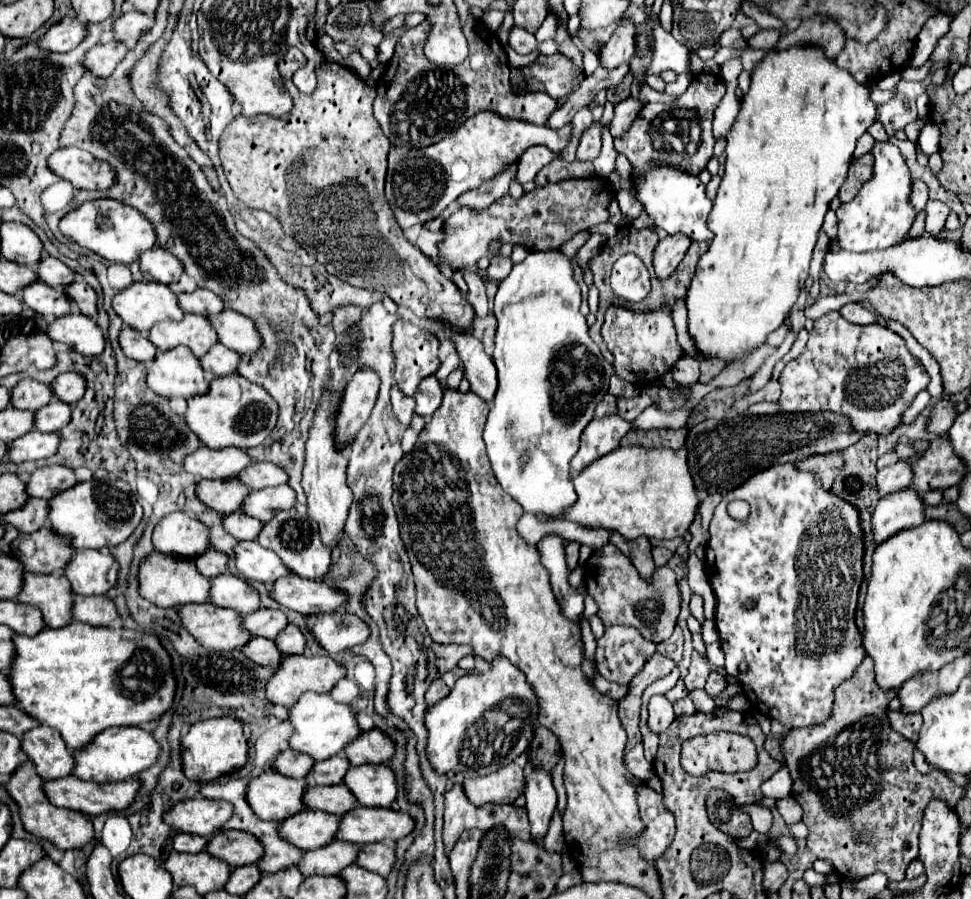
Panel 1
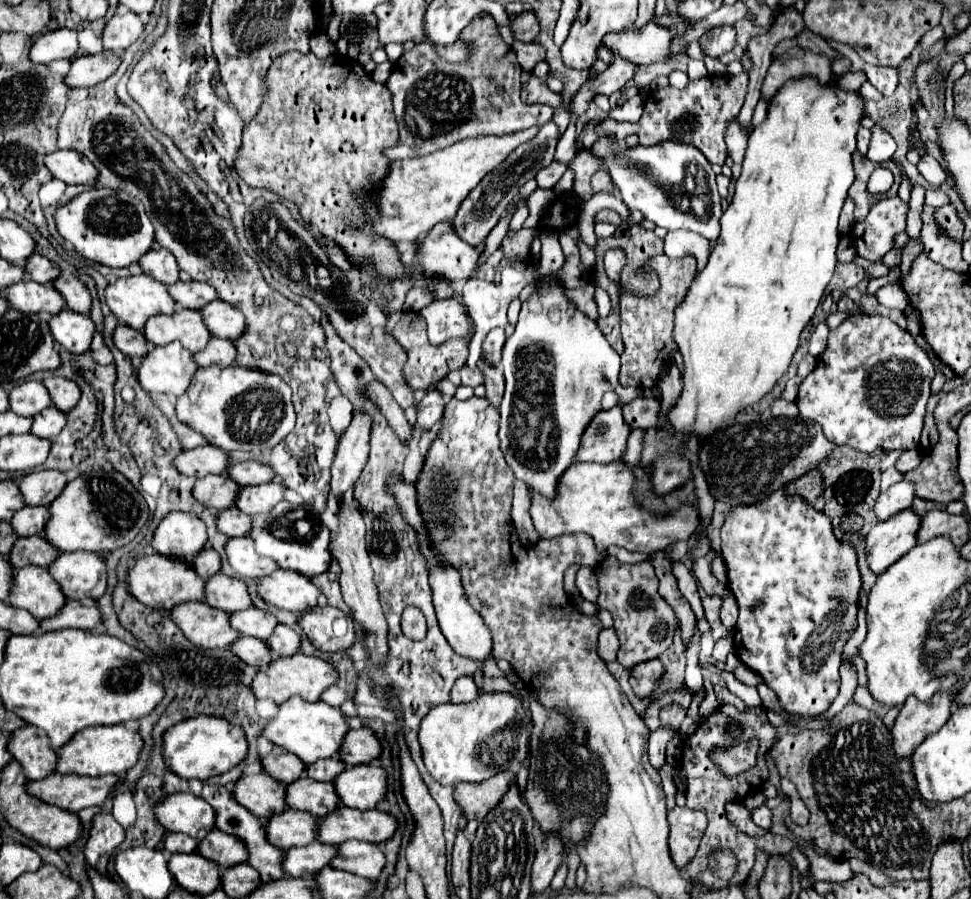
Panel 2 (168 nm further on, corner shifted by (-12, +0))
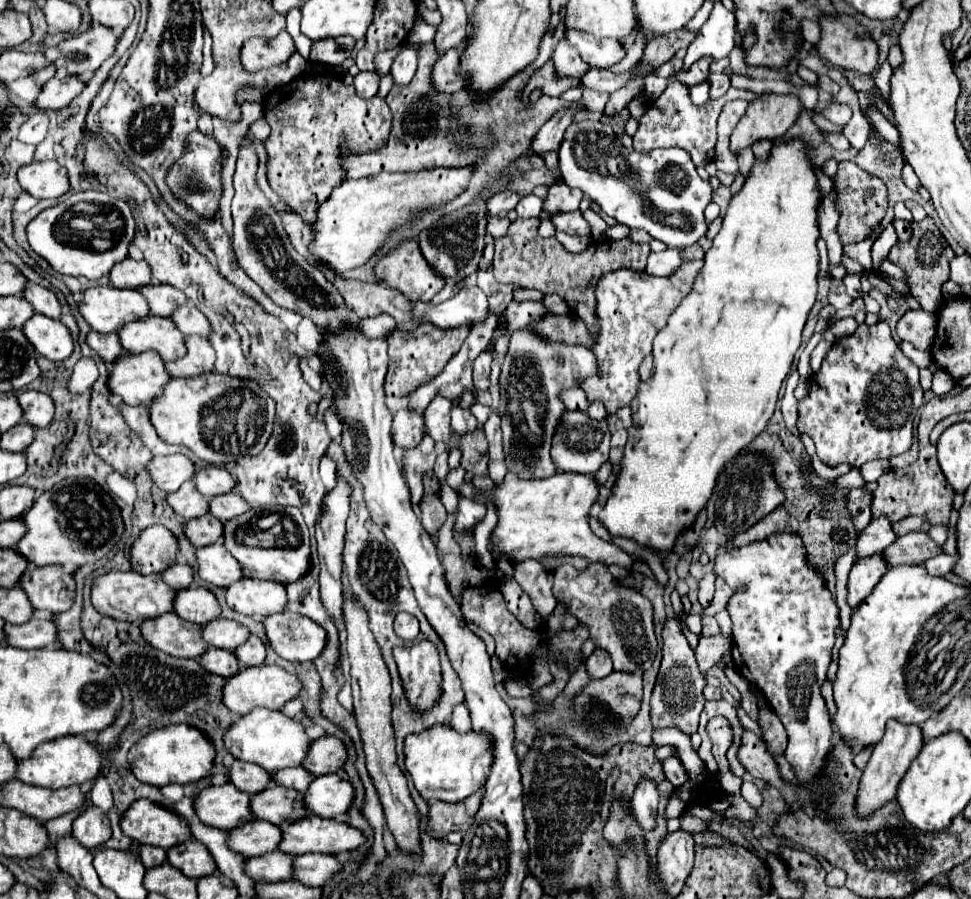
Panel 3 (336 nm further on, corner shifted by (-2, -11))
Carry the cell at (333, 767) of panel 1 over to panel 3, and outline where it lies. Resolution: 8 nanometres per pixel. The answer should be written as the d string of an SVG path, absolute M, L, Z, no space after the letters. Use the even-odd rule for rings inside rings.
M302 766L286 768L286 772L272 772L272 778L274 778L274 782L278 782L286 788L294 788L298 792L306 792L312 782L310 772L306 772L306 768L302 768ZM300 784L308 784L308 786L300 786Z

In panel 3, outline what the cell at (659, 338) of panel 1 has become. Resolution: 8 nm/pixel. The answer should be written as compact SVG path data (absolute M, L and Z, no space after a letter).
M694 260L684 264L680 270L676 270L676 274L668 278L650 276L646 272L634 272L628 268L602 276L596 286L596 298L598 298L596 312L602 322L598 342L590 340L584 322L574 314L564 314L564 316L546 314L536 330L550 340L582 344L598 356L600 376L582 382L580 388L586 392L590 402L600 400L604 402L608 414L614 414L618 408L628 406L630 400L636 396L642 384L638 368L642 360L652 352L652 340L666 326L668 314L676 306L680 306L682 298L692 290L694 278L700 268L702 268L702 260Z

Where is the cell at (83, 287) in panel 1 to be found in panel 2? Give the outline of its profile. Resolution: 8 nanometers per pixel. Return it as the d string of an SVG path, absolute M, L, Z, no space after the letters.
M62 273L52 285L64 297L66 307L70 307L72 311L82 313L82 315L90 313L90 307L92 307L90 293L88 293L86 285L82 281L78 281L72 273Z

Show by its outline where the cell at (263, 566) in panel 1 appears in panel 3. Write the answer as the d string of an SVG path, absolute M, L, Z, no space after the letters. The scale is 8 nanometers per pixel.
M222 542L198 548L198 576L214 586L228 588L244 578L238 560L224 548Z

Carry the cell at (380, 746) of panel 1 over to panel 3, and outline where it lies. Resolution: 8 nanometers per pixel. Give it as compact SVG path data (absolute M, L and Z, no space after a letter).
M326 736L314 740L314 744L310 746L310 756L306 756L306 764L302 766L312 776L324 776L342 770L346 760L348 760L346 744L336 736Z

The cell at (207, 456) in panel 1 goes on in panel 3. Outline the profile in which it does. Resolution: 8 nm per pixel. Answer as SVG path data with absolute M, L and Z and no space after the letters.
M184 454L172 456L154 456L148 464L148 472L158 488L166 492L176 492L184 482L192 480L196 474L194 462Z

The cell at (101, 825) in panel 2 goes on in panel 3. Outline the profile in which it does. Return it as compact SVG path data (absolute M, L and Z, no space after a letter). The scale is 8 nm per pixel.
M90 806L88 810L84 810L72 824L74 828L74 838L84 846L84 848L96 848L102 846L110 836L110 820L108 816L96 808Z

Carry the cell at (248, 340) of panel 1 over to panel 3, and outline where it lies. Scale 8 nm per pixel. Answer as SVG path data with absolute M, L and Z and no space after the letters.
M184 304L182 308L178 308L178 312L174 312L172 320L176 322L178 330L184 334L184 336L192 336L192 334L198 334L198 336L204 336L208 338L212 334L212 326L210 326L210 320L198 310L194 308L194 304Z

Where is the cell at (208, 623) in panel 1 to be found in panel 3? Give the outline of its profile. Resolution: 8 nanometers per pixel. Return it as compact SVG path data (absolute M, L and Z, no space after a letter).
M174 612L146 620L140 628L154 648L178 658L200 658L208 650L208 644L202 640L204 626L182 620Z

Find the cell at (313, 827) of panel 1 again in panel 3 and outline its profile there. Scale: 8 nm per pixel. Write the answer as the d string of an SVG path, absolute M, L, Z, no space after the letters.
M252 820L250 824L246 824L246 828L234 828L228 840L228 844L246 858L274 852L280 842L282 842L282 828L266 820Z

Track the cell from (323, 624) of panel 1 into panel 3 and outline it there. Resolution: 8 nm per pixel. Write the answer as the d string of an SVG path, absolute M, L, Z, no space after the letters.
M290 610L268 616L264 628L276 654L290 662L316 660L328 642L326 630L320 624Z

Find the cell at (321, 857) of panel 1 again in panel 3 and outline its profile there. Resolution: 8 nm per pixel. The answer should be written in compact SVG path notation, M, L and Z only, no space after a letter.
M270 852L254 860L246 860L246 874L254 882L286 882L294 876L294 856L284 852Z

